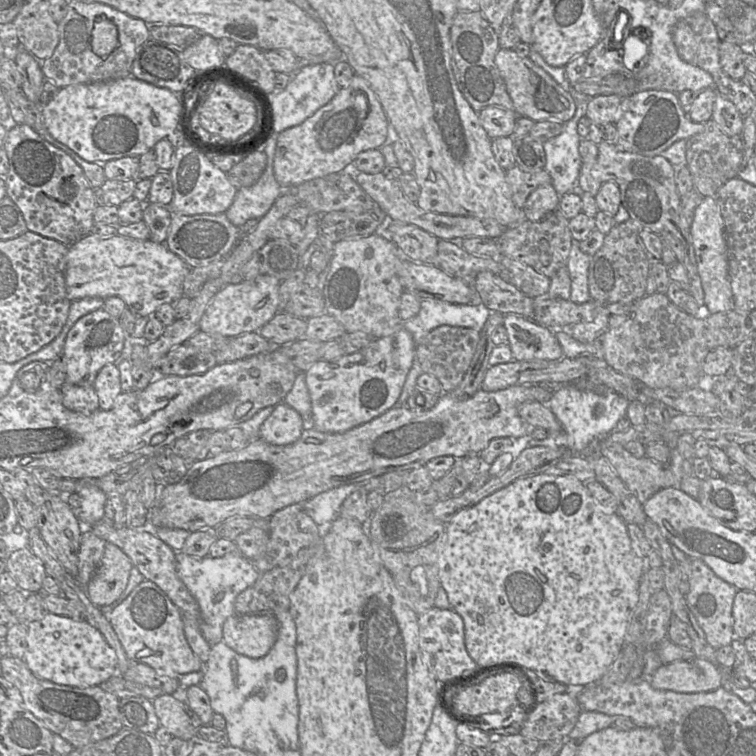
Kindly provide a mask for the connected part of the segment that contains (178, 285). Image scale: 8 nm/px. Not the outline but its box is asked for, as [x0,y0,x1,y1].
[65,235,187,317]

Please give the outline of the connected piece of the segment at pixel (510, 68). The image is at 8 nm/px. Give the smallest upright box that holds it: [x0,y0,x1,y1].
[494,48,577,123]

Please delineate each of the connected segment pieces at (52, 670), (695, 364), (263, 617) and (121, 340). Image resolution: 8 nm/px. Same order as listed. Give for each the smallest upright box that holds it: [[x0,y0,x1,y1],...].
[[23,613,117,688],[598,293,713,390],[222,614,278,658],[63,308,126,386]]

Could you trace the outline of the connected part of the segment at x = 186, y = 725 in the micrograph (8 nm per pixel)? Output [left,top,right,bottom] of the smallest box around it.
[152,694,197,741]

